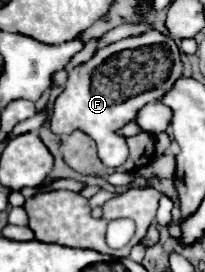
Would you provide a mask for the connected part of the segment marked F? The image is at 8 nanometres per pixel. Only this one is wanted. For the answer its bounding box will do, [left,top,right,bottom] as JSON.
[50,30,180,168]

